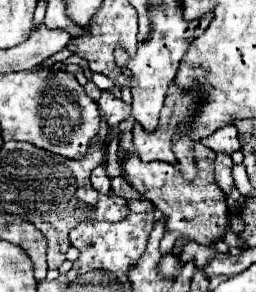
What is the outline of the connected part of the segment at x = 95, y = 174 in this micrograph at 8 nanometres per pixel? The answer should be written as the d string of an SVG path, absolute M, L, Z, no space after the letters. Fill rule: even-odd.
M96 167L92 171L92 187L102 193L102 195L112 195L112 187L110 187L110 177L106 177L106 171L102 167Z

